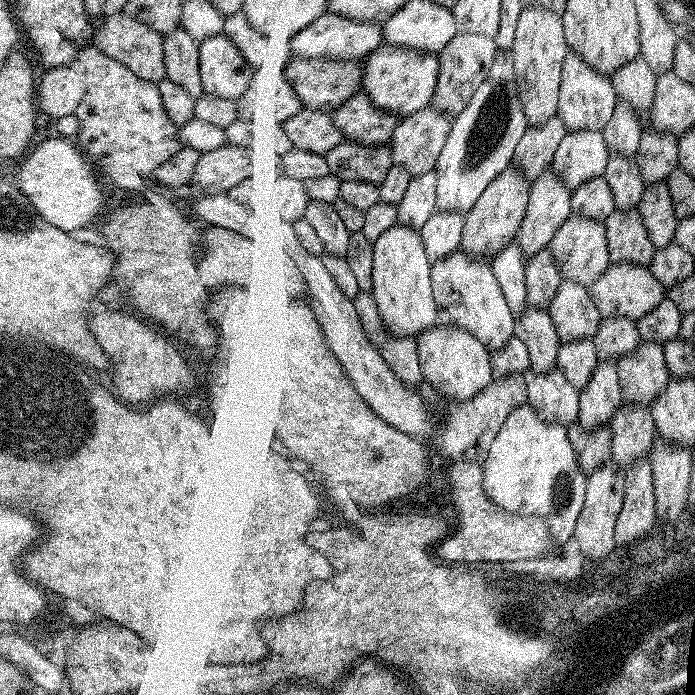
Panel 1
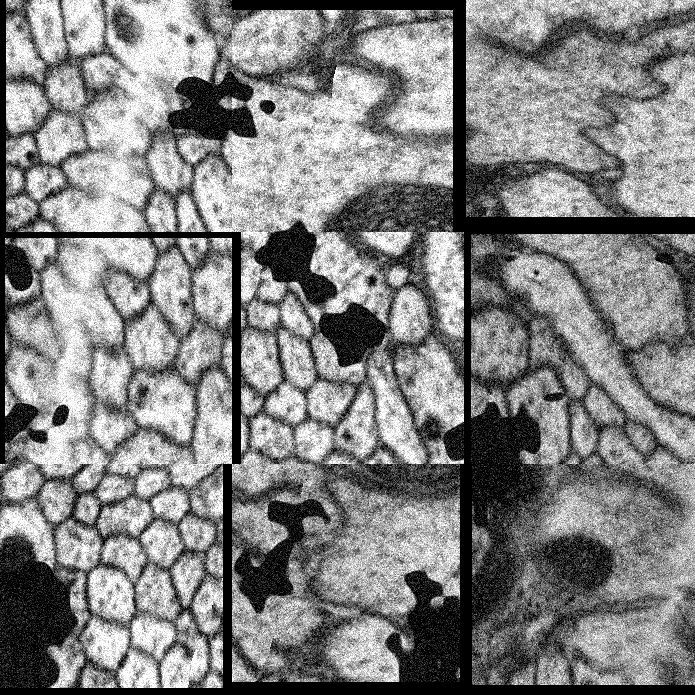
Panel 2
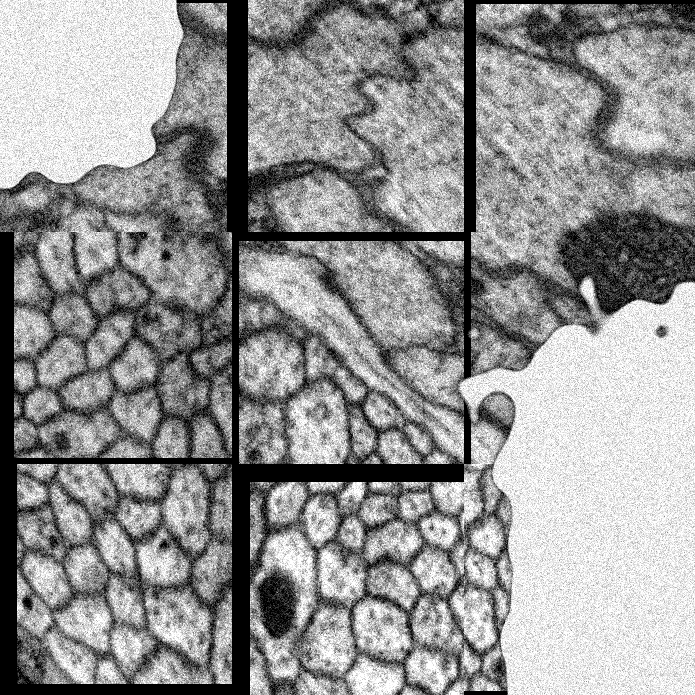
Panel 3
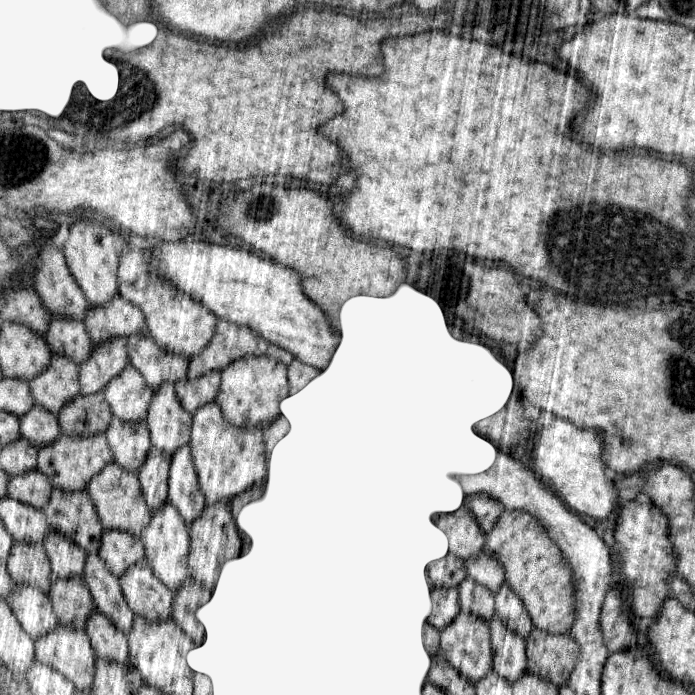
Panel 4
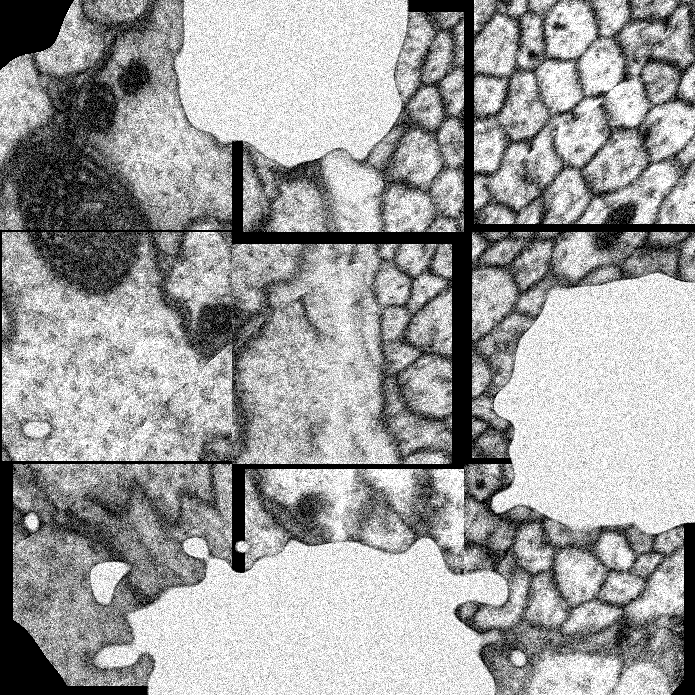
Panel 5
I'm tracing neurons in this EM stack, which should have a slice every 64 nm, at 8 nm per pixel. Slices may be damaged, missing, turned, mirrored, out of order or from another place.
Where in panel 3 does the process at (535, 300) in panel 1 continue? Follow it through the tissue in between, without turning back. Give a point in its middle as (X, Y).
(171, 444)

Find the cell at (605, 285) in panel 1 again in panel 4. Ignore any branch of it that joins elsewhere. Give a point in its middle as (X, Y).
(71, 462)

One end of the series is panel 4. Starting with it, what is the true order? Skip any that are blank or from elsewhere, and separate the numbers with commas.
4, 5, 3, 2, 1

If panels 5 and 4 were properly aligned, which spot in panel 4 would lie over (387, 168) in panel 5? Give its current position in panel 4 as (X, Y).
(472, 495)

